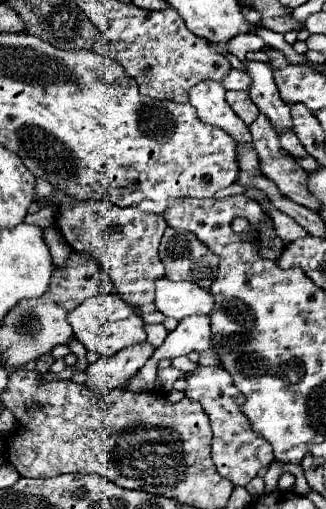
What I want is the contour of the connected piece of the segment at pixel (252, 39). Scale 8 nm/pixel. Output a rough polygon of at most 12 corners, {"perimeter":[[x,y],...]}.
{"perimeter":[[239,34],[229,40],[229,50],[239,60],[249,52],[269,50],[257,34]]}

